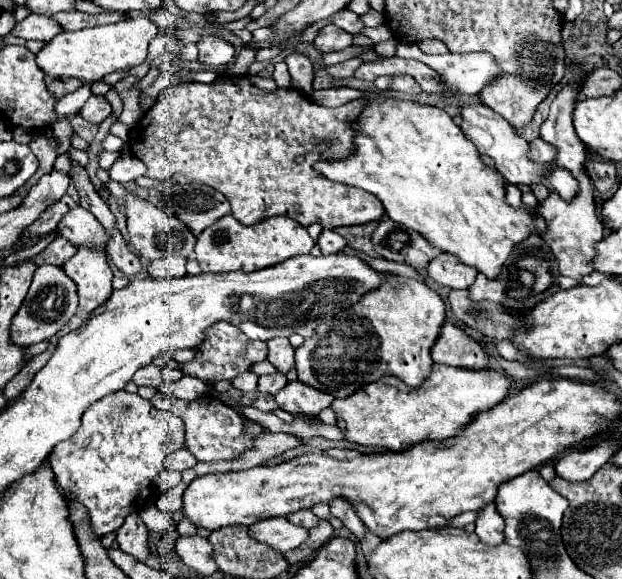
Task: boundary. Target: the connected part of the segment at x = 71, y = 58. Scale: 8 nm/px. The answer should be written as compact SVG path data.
M129 18L125 22L117 22L109 26L61 32L35 54L35 60L41 72L51 80L77 78L83 84L89 84L101 80L111 72L129 70L133 66L143 64L147 58L147 46L155 36L157 36L157 24L149 22L147 18Z

